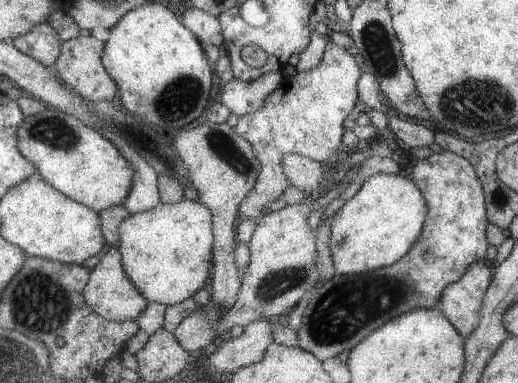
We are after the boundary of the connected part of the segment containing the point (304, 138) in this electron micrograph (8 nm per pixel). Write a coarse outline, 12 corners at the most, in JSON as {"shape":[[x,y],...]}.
{"shape":[[329,41],[319,66],[283,77],[235,130],[262,162],[241,218],[292,185],[288,153],[343,153],[358,55]]}

